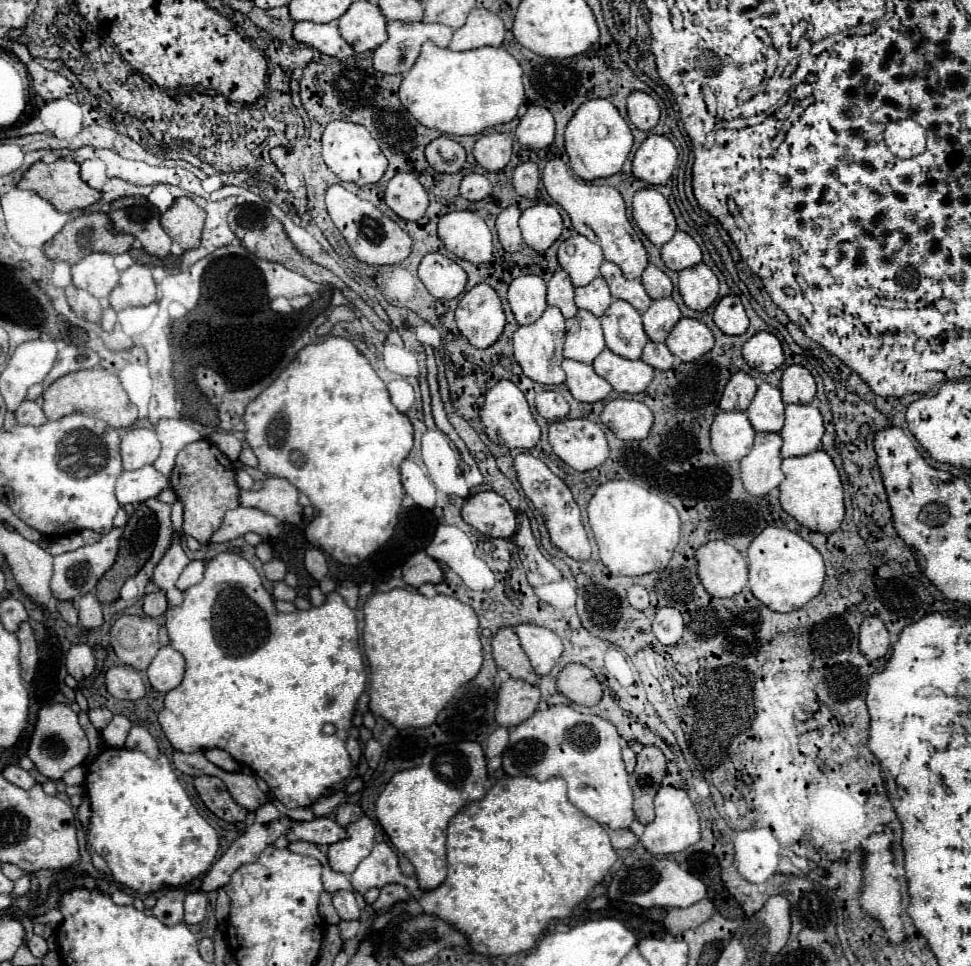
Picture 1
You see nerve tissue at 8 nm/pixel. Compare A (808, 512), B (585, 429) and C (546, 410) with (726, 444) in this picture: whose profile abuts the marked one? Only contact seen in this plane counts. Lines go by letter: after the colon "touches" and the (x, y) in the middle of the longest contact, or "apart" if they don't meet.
A: apart
B: apart
C: apart

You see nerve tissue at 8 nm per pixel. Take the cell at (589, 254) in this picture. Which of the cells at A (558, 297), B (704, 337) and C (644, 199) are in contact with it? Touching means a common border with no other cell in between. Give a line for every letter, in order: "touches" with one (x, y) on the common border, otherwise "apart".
A: touches (569, 275)
B: apart
C: apart

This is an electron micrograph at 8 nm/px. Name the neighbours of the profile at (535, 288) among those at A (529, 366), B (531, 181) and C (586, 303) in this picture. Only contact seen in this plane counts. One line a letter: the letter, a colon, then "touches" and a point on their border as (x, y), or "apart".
A: touches (536, 319)
B: apart
C: apart

